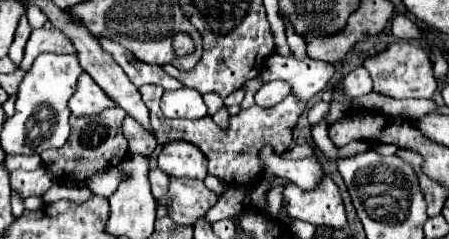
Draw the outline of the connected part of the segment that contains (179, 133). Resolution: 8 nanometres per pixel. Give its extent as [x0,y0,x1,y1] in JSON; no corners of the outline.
[141,86,307,184]

